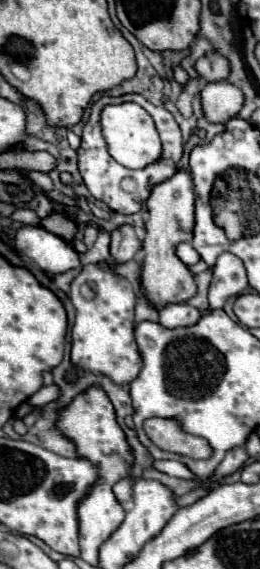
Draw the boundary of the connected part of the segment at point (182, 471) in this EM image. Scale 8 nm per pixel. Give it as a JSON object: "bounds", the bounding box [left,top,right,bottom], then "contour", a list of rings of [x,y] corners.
{"bounds":[153,460,193,478],"contour":[[[155,460],[155,462],[153,462],[153,468],[155,468],[155,470],[165,470],[165,474],[169,474],[169,476],[193,478],[191,470],[189,470],[185,464],[177,462],[177,460]]]}

